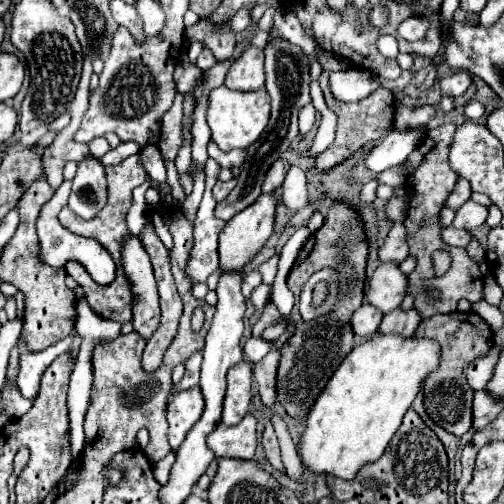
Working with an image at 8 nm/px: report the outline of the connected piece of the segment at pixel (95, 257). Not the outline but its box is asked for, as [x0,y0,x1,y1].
[36,182,116,284]

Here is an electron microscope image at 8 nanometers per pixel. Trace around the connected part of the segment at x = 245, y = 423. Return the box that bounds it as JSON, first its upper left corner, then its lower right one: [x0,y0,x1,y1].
[208,414,256,460]

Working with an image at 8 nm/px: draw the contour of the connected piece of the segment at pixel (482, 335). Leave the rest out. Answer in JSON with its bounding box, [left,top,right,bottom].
[416,312,492,436]

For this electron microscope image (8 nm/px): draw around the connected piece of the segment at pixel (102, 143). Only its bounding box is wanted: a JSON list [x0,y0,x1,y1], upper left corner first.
[88,137,110,159]

